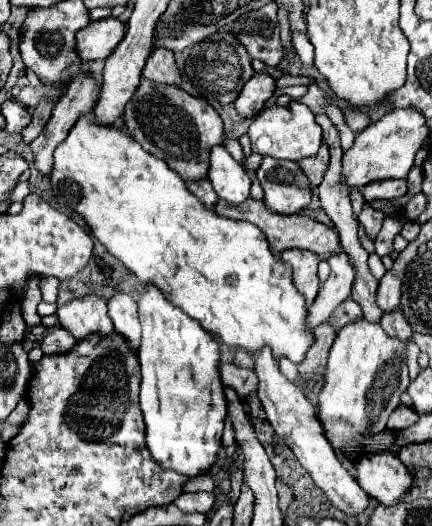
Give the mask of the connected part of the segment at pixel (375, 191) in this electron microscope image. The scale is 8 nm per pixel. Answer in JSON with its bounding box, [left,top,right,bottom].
[363,180,407,200]

